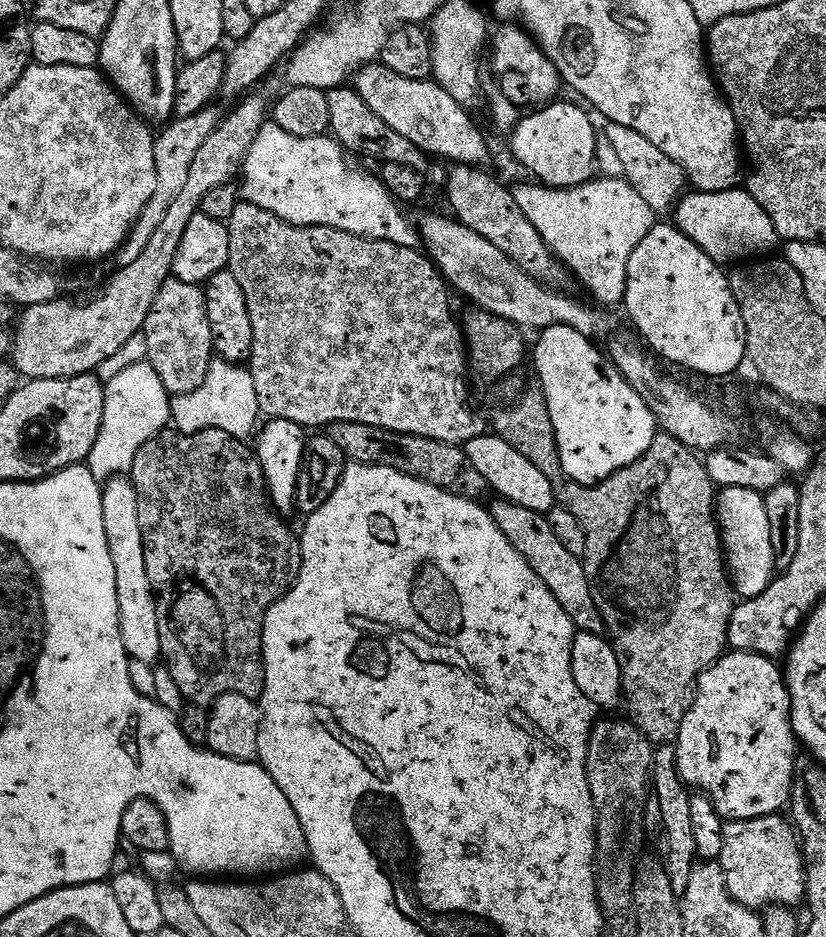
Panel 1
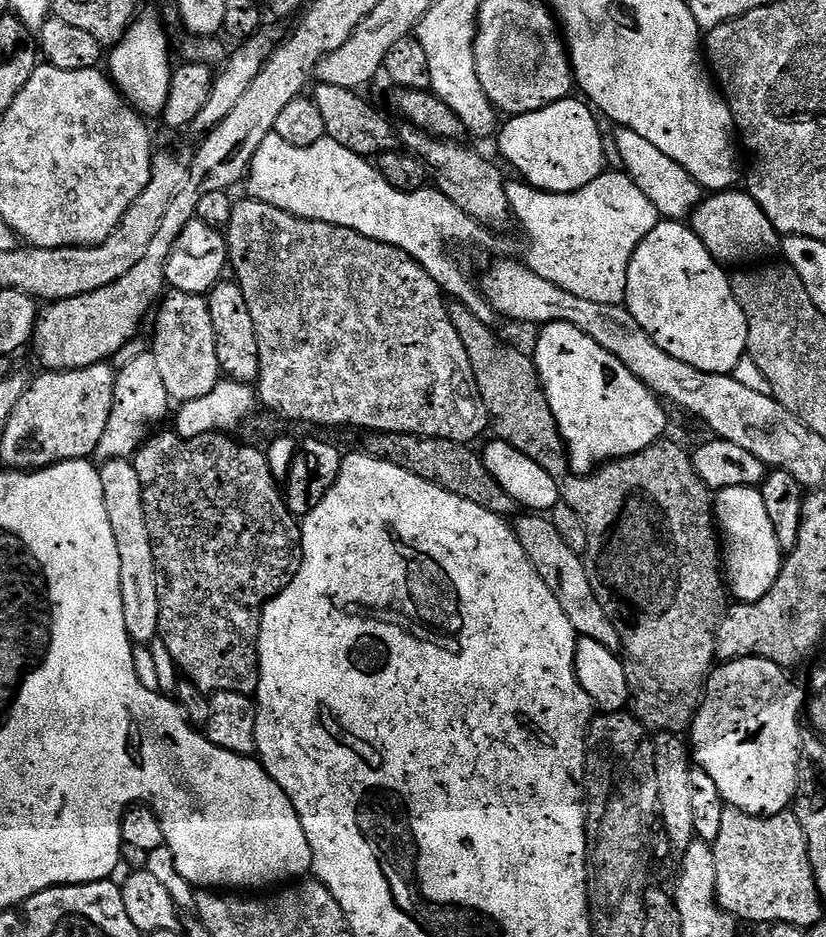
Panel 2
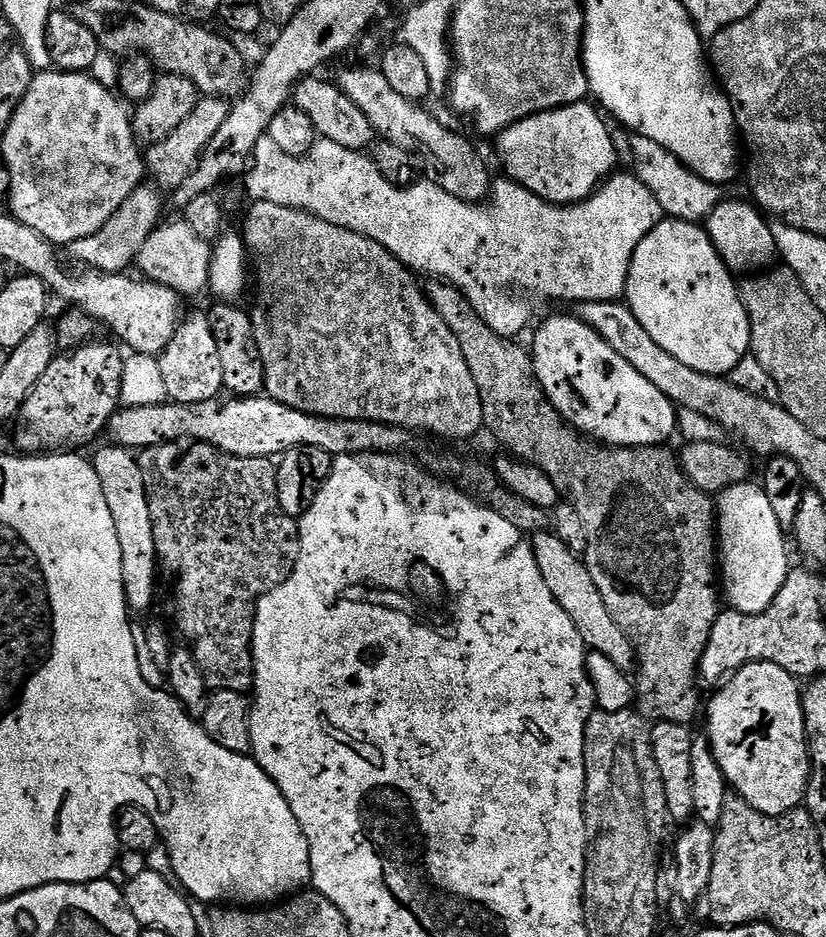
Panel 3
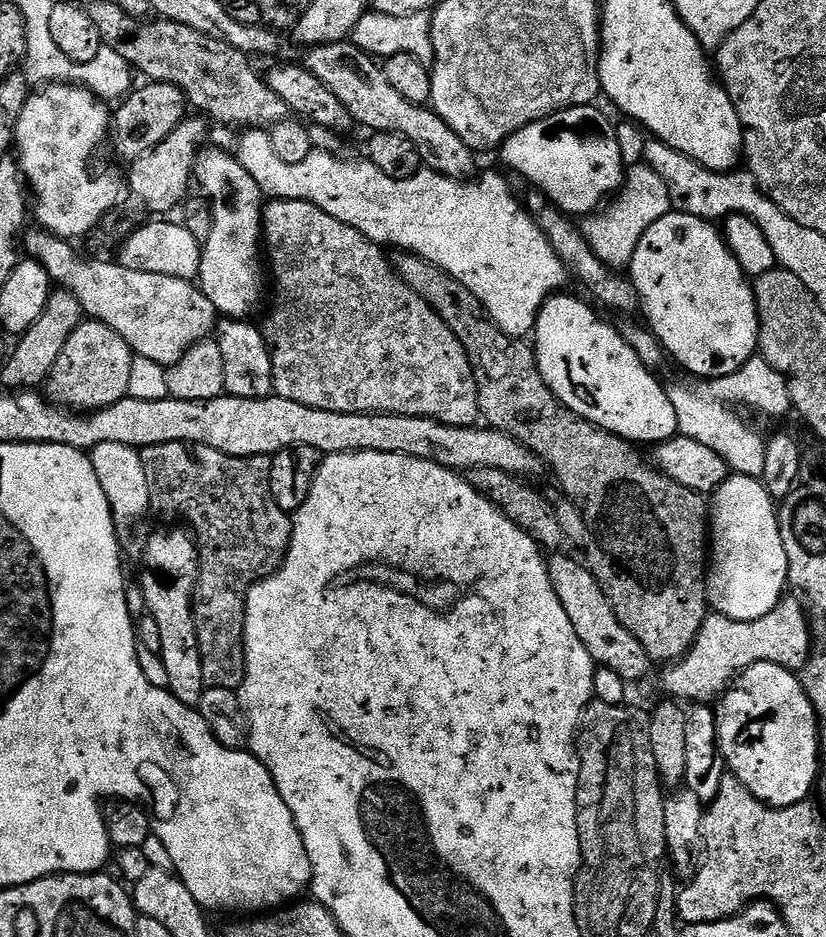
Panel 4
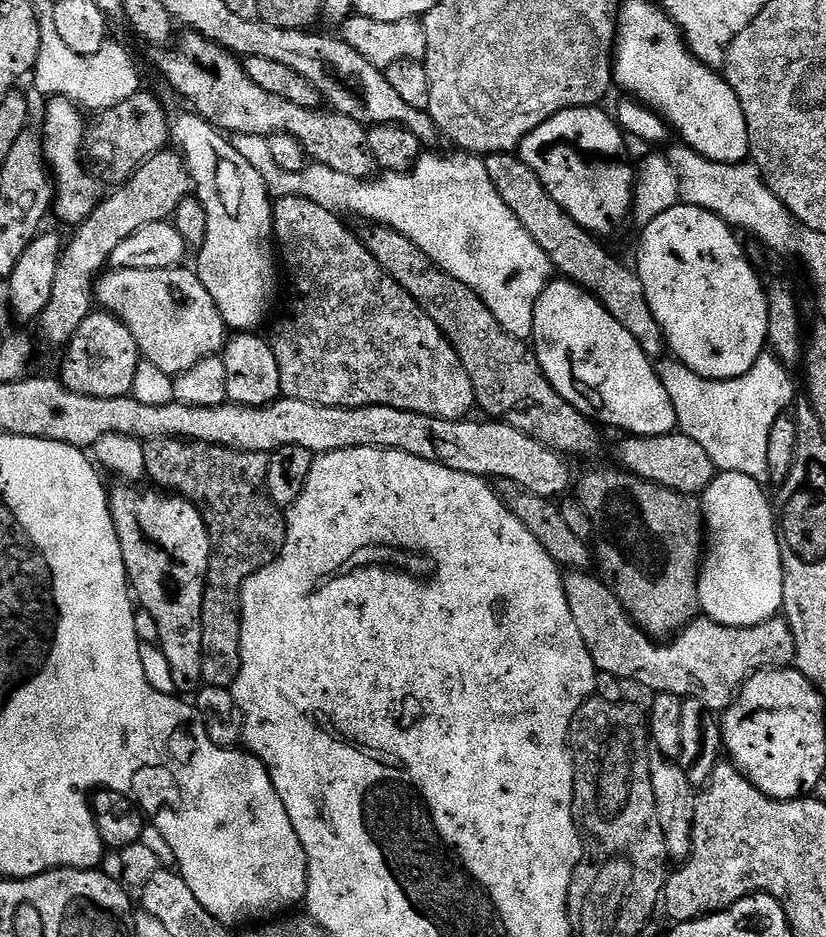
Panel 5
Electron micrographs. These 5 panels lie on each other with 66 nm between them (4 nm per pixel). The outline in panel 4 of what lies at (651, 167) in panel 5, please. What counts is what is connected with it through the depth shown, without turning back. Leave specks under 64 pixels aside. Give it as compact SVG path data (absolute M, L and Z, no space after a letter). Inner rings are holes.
M633 121L622 122L616 127L616 137L624 163L631 167L627 169L623 185L620 191L615 193L611 203L603 210L589 215L582 224L583 234L598 254L598 258L602 258L602 262L606 262L613 270L627 269L634 258L634 250L638 250L638 242L642 242L642 234L646 234L646 230L650 230L650 226L654 226L658 218L673 211L666 184L662 182L662 178L658 178L658 174L649 164L642 162L648 141L643 129Z

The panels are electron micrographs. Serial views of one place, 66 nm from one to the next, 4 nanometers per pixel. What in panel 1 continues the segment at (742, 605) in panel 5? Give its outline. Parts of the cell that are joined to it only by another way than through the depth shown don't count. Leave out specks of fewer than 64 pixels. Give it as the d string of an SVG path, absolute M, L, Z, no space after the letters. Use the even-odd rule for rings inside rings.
M741 488L719 489L716 497L716 522L720 525L724 558L735 595L749 600L765 592L774 579L777 566L774 562L774 546L770 542L770 518L766 518L763 495Z

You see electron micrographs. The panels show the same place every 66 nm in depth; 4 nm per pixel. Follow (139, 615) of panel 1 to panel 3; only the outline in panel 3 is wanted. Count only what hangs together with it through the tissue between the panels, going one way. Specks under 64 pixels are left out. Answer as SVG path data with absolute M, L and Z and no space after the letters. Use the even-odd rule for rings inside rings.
M107 446L97 456L91 457L98 482L102 482L102 494L106 494L106 506L110 506L110 518L114 518L114 531L118 534L118 546L122 550L122 582L133 613L144 612L156 600L156 547L154 526L150 522L150 502L146 498L146 486L142 482L140 461L129 449Z

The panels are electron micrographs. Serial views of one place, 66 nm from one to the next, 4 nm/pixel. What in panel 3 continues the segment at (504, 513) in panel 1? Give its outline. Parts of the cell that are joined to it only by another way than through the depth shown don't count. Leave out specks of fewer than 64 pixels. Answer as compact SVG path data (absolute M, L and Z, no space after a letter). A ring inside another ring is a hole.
M551 530L535 533L530 543L534 558L538 562L538 570L542 570L542 579L550 589L550 594L554 594L554 602L558 602L558 606L566 610L570 622L574 622L574 627L578 630L585 649L610 658L614 666L625 670L631 669L636 664L631 642L607 614L606 606L603 605L602 597L595 589L588 569L584 567L583 559L577 553L570 551L566 542L562 542L562 538L558 538Z

